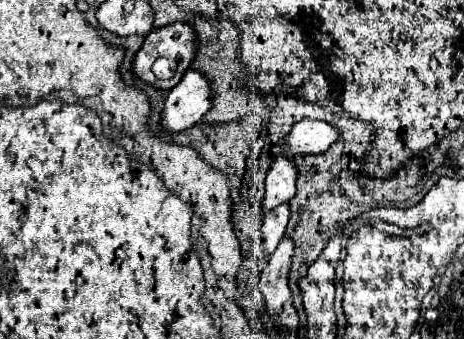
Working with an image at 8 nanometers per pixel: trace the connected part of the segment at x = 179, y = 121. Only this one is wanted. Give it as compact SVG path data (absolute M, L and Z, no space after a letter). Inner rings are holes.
M188 70L178 86L174 86L164 102L162 126L170 132L180 132L196 122L212 108L214 90L210 80L198 72Z

